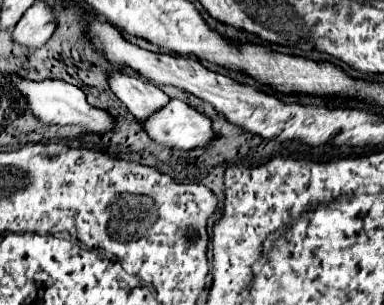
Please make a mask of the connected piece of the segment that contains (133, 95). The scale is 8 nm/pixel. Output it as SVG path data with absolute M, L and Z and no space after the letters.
M113 71L109 77L109 85L141 127L145 125L145 119L151 113L163 109L169 99L159 87L143 81L141 77L129 77L123 71Z

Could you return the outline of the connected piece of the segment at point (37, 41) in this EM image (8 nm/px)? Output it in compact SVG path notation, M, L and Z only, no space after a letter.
M43 1L33 3L13 29L13 43L27 49L39 49L55 31L55 15Z

